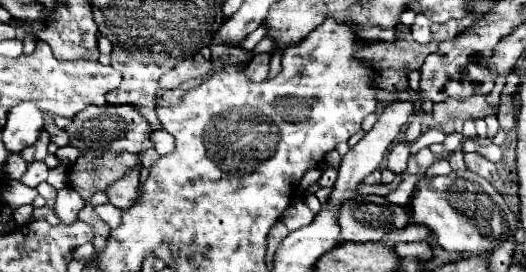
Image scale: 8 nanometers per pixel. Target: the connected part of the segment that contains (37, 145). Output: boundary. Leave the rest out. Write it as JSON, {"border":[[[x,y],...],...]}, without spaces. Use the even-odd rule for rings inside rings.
{"border":[[[43,131],[41,133],[41,137],[29,147],[29,151],[27,149],[23,149],[21,151],[21,157],[27,161],[27,163],[33,163],[33,161],[41,161],[45,155],[48,155],[48,145],[50,143],[50,135],[46,132]]]}

